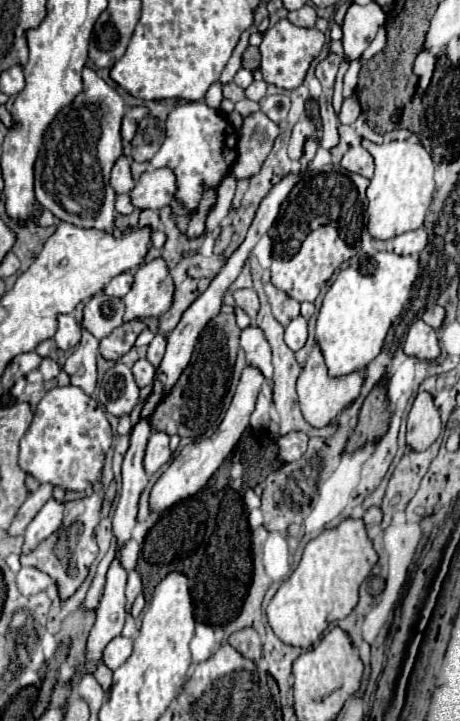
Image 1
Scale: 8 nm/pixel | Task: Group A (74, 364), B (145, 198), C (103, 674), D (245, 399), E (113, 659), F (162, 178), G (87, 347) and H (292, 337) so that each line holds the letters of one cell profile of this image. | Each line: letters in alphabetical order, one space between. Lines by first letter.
A G
B F
C
D
E
H

